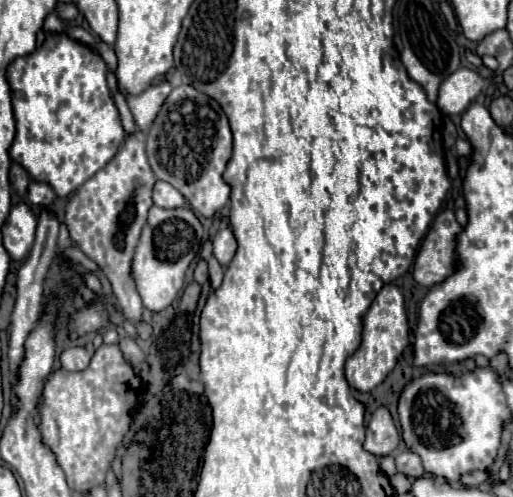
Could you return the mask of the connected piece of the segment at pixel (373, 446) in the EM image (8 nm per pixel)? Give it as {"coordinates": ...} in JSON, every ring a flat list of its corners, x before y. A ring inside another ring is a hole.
{"coordinates":[[385,405,377,407,367,423,367,439,363,447,373,453,377,459,391,455,401,443,401,433,395,427,395,421]]}

